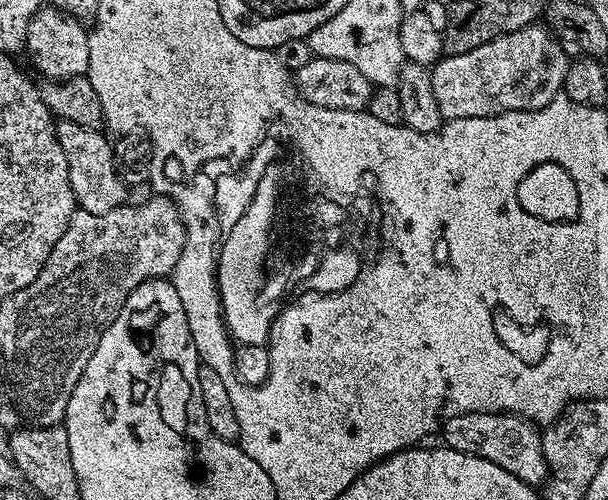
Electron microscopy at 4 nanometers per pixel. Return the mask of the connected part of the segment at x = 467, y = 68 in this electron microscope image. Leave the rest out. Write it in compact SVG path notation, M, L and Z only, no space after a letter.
M532 26L506 32L465 54L444 55L431 68L433 98L441 110L444 121L461 118L485 118L506 112L532 112L544 108L564 91L569 57L559 41L554 39L546 27Z

